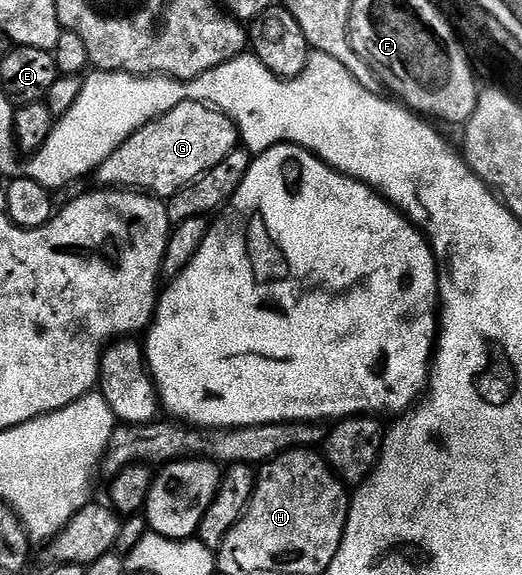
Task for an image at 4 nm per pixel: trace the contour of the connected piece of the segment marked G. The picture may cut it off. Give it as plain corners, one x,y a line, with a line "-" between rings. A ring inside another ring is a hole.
186,101
129,135
125,143
99,165
98,184
108,189
142,191
166,199
217,167
225,155
240,145
239,129
229,115
202,101

